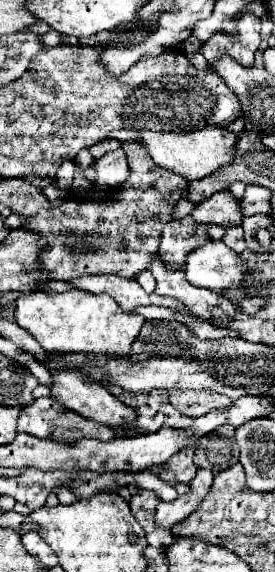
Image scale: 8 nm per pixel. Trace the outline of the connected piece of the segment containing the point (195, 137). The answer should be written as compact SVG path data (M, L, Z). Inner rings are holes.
M205 126L195 132L153 132L153 130L137 130L141 138L141 146L149 152L157 166L169 168L189 180L203 178L213 174L217 168L233 162L233 148L237 136L219 126Z

